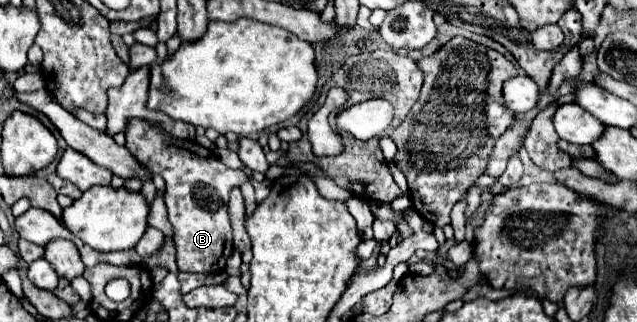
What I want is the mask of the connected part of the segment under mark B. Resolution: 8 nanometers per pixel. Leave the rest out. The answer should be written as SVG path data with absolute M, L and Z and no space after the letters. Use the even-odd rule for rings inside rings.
M137 119L127 125L127 143L125 147L131 151L131 155L151 173L159 173L165 179L165 203L169 209L169 221L173 225L173 239L177 247L177 267L179 271L189 273L209 273L209 271L223 271L227 257L233 253L233 233L227 213L227 201L229 191L233 187L241 187L241 183L247 179L247 175L239 169L229 169L223 165L223 161L217 157L215 151L201 147L195 141L181 141L171 135L163 135L163 131L155 129L153 125Z

